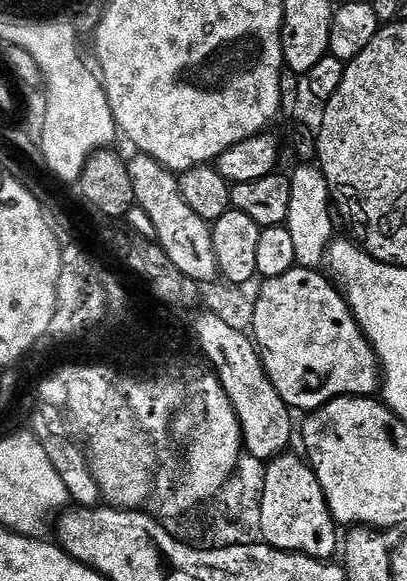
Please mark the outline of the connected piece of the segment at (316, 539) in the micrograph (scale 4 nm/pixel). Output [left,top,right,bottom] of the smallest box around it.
[259,455,341,560]

